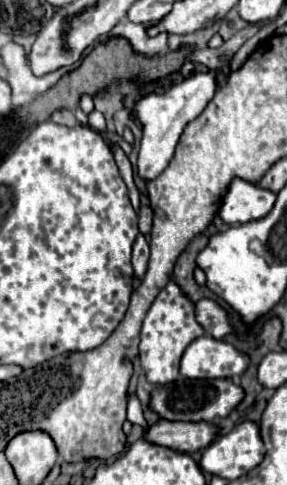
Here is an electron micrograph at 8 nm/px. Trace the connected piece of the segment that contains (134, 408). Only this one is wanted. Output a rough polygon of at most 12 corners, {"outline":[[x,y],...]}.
{"outline":[[137,395],[129,397],[127,415],[133,417],[133,423],[147,421],[143,417],[143,407]]}

